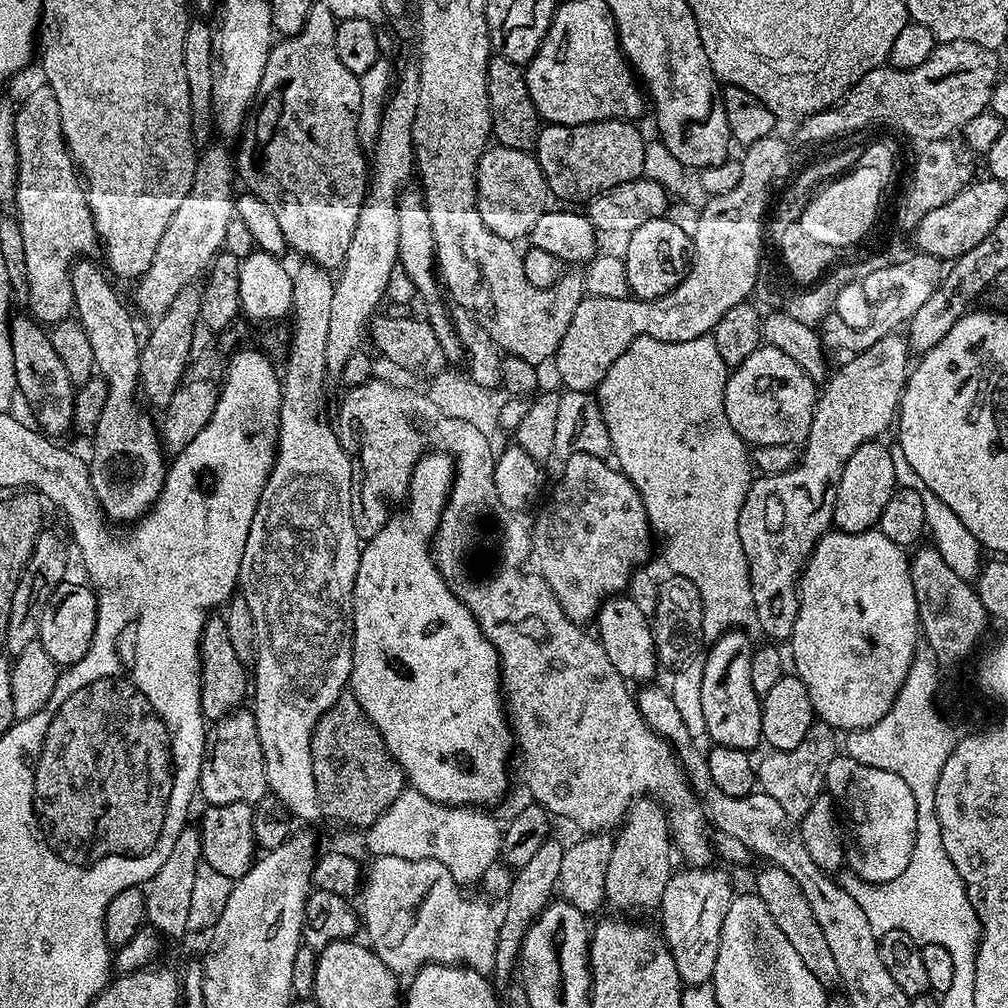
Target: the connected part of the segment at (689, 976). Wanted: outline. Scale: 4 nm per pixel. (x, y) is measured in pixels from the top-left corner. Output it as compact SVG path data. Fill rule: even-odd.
M688 866L685 872L673 871L670 882L666 882L666 894L662 894L658 915L664 923L662 935L668 943L670 954L674 958L674 966L678 966L678 974L685 985L707 984L714 974L714 962L718 962L718 942L722 942L722 922L726 922L726 910L730 910L730 902L734 895L732 880L723 872L723 867Z

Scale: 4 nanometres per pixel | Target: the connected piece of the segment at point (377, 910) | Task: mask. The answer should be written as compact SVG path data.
M378 856L371 861L373 864L366 868L366 875L362 880L362 896L364 892L364 912L362 908L362 928L368 931L366 937L372 952L379 960L390 969L390 971L403 974L415 974L427 964L458 964L465 968L472 968L476 972L492 974L496 971L496 943L498 942L498 916L492 913L492 908L487 899L475 900L472 896L467 896L465 889L446 870L443 859L439 860L411 860L410 858L394 858L393 856Z

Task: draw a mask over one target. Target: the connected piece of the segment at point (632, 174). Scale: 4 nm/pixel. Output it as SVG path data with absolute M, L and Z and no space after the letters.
M599 120L593 124L550 124L545 123L540 129L538 134L538 142L534 149L534 155L536 161L540 163L540 169L544 175L544 180L548 184L548 191L553 197L556 196L560 200L581 200L581 202L587 202L592 199L593 196L602 194L602 190L610 190L610 186L618 186L622 182L630 182L637 179L643 170L643 154L646 145L645 138L640 137L640 132L636 129L637 125L632 122L625 122L623 120Z

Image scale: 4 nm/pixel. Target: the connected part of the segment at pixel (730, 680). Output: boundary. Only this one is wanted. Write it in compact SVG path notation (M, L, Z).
M744 630L725 632L709 647L712 648L709 652L707 649L704 656L700 697L702 698L702 715L706 718L707 739L712 739L713 745L721 744L751 753L752 748L761 747L762 744L762 714L760 713L762 698L750 683L750 658L752 657L754 641L748 635L749 633Z

